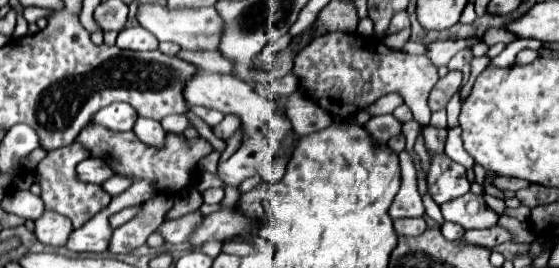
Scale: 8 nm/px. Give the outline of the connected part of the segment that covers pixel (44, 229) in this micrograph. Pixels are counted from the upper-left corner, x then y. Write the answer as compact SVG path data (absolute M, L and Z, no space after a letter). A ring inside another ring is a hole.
M45 211L39 219L35 219L35 235L45 245L51 247L65 245L65 237L69 237L71 231L73 231L71 221L53 211Z

